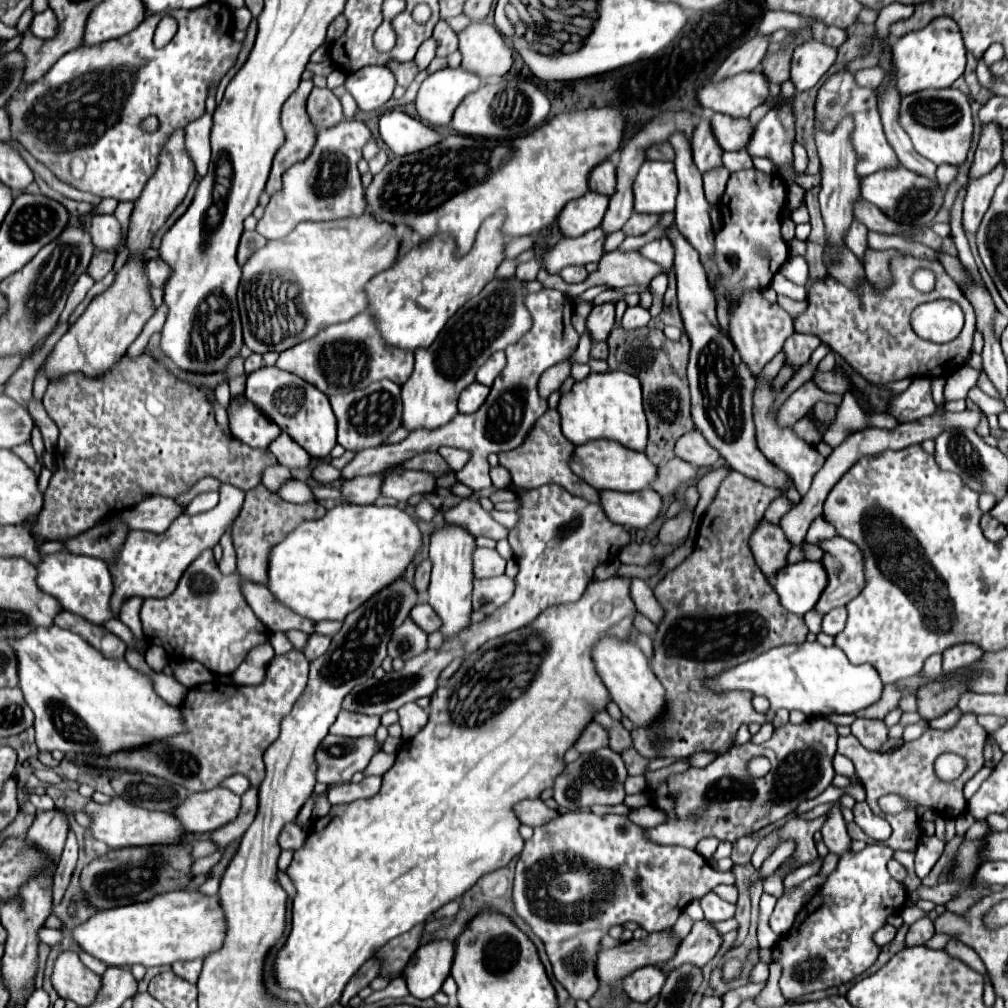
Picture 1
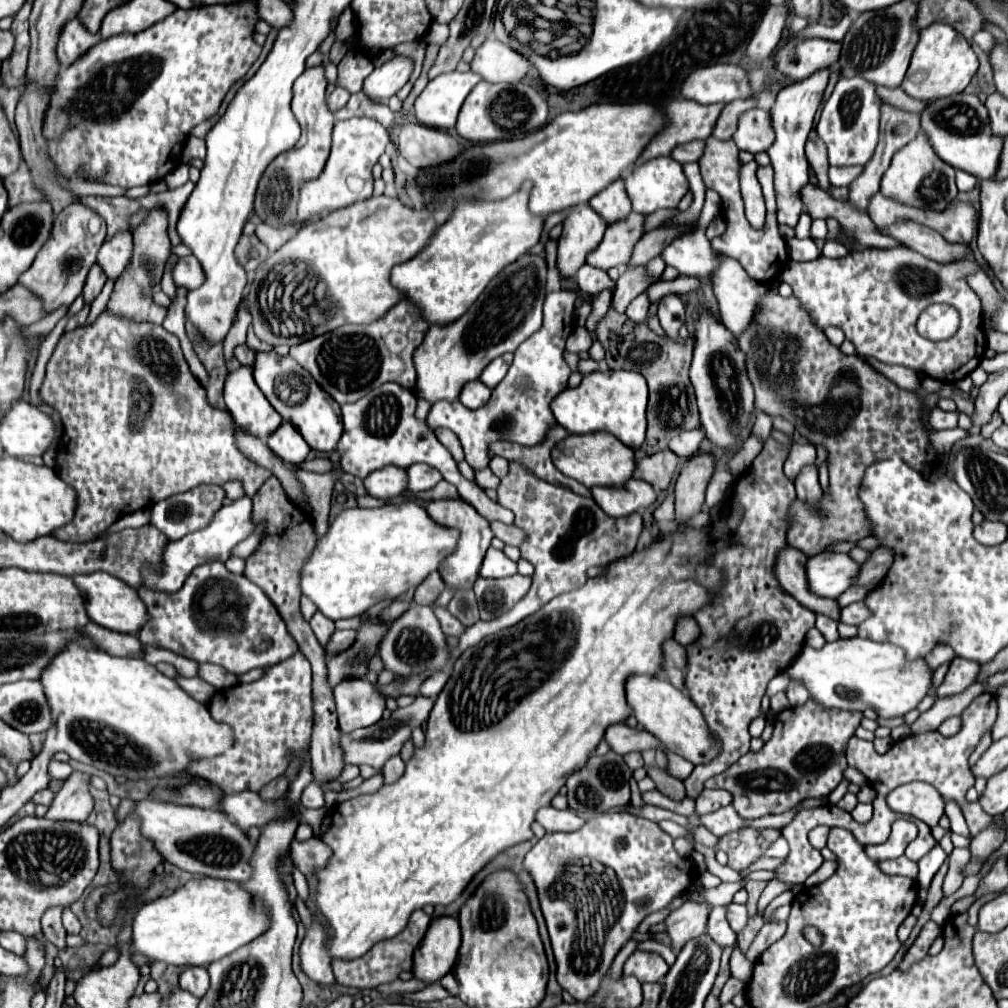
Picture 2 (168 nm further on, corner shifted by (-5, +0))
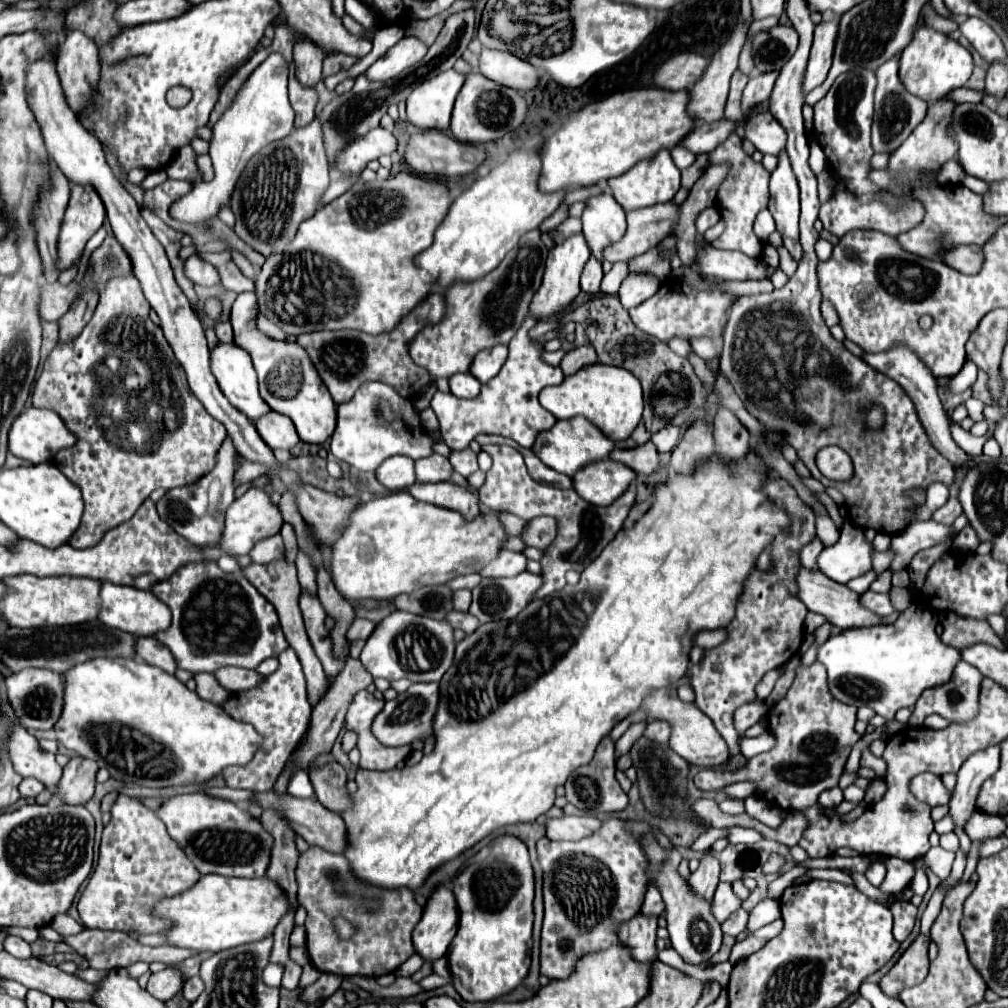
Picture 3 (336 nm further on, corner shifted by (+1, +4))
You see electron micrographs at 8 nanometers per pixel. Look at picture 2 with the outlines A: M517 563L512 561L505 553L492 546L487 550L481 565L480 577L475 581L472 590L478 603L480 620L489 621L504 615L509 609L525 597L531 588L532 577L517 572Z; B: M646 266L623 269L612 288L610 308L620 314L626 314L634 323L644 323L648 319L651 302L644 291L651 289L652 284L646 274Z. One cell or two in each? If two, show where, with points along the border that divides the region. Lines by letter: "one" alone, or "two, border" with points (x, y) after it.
A: two, border (517, 573), (502, 577), (480, 577)
B: two, border (643, 293), (640, 292), (626, 306), (626, 313)

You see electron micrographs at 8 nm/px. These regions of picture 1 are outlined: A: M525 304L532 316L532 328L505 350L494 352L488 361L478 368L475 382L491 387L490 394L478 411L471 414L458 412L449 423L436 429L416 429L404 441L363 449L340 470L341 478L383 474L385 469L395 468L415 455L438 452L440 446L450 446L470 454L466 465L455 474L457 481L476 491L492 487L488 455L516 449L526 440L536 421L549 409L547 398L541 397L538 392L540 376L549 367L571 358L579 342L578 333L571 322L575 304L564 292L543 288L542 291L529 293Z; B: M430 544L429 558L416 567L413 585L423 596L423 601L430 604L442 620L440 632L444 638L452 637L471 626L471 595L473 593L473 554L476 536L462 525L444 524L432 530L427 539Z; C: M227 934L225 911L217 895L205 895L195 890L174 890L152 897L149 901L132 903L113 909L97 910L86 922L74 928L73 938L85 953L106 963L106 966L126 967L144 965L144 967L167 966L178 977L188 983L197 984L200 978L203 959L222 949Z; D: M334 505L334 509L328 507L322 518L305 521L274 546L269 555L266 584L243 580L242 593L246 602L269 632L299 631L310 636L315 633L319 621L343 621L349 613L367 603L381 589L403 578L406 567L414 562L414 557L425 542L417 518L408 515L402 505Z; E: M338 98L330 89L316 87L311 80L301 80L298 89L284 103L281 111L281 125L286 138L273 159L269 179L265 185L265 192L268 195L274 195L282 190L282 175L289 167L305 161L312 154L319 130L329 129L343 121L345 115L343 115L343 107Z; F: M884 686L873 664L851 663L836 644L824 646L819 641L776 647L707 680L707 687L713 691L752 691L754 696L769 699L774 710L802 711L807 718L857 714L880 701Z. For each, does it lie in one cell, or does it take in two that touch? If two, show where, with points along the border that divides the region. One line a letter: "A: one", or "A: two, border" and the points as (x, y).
A: two, border (505, 350), (506, 364), (495, 377), (491, 386)
B: two, border (429, 558), (430, 580), (423, 596)
C: two, border (202, 960), (196, 958), (176, 961), (170, 967)
D: two, border (266, 584), (267, 588), (280, 601), (296, 613), (311, 618), (316, 622)
E: two, border (314, 85), (306, 99), (306, 112), (318, 130)
F: one

